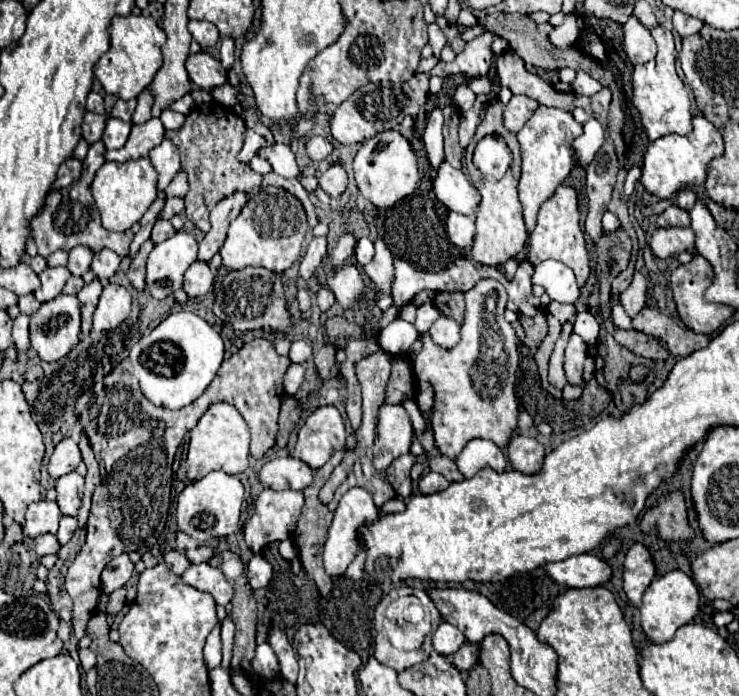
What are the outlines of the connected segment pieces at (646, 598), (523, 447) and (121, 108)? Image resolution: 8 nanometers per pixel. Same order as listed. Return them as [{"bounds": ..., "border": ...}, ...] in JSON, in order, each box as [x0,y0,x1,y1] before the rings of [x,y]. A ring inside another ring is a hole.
[{"bounds":[641,571,699,643],"border":[[[669,571],[661,577],[655,577],[643,595],[643,605],[641,605],[643,633],[653,643],[667,643],[669,639],[673,639],[675,631],[681,625],[693,621],[697,611],[699,611],[699,589],[695,581],[683,571]]]},{"bounds":[507,435,545,475],"border":[[[513,435],[507,447],[509,463],[515,471],[521,471],[523,475],[535,475],[541,471],[541,459],[545,459],[545,447],[531,437]]]},{"bounds":[111,99,137,122],"border":[[[119,99],[117,105],[113,107],[111,112],[113,112],[113,116],[130,122],[131,115],[133,115],[133,111],[135,111],[135,105],[137,105],[135,99],[131,99],[131,101],[121,101],[121,99]]]}]

